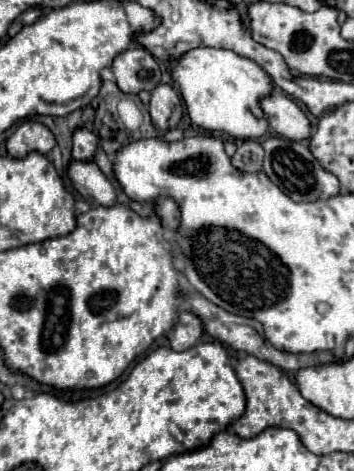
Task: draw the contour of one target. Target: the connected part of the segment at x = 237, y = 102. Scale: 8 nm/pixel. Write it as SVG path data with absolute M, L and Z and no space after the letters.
M195 48L193 52L187 52L181 56L181 60L171 62L171 76L181 86L181 96L185 100L189 118L193 124L197 124L203 130L209 132L227 132L233 138L261 138L269 130L269 122L263 114L263 108L259 106L259 100L273 94L273 80L271 76L253 60L237 56L235 52L223 50L223 48Z

